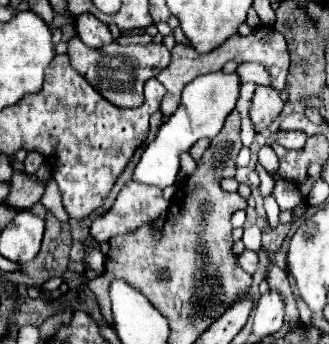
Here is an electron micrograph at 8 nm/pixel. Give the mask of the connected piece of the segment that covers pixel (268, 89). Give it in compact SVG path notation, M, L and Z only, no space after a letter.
M256 86L250 108L250 118L254 122L256 132L268 128L280 116L282 108L284 108L284 100L280 96L280 90L272 86Z

